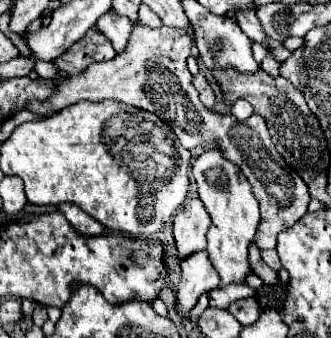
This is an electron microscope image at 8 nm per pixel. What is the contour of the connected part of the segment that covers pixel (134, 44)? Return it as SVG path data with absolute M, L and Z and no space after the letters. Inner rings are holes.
M138 24L132 30L128 48L122 54L116 54L108 62L96 62L76 76L68 76L68 80L62 80L60 86L56 88L58 94L52 94L48 102L32 102L32 106L28 106L26 110L38 116L52 116L64 106L76 104L80 100L102 102L106 98L112 98L158 114L158 118L162 118L174 130L174 134L178 136L180 144L186 150L192 150L198 144L206 142L218 144L224 158L234 162L248 178L254 196L260 204L262 220L258 224L254 238L256 246L260 250L274 248L276 236L282 230L294 226L306 214L310 202L308 186L298 174L296 176L290 174L288 164L284 162L284 158L278 154L276 146L270 140L264 118L252 114L248 120L238 122L234 116L214 114L198 102L198 92L192 86L192 74L186 68L186 58L190 56L192 44L194 44L192 36L186 34L184 30L170 26L154 30L144 24Z

